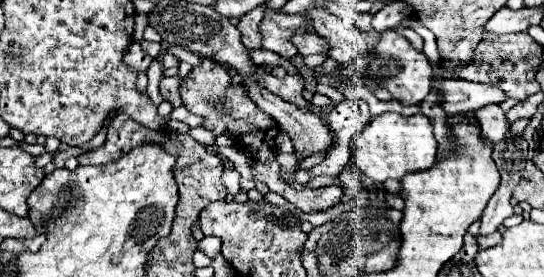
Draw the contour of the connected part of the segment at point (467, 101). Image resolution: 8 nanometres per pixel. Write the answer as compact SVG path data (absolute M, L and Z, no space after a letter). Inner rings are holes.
M461 78L443 80L441 92L445 94L445 110L447 112L465 112L465 110L479 110L489 104L501 104L507 100L507 94L495 84L477 84L467 82Z

